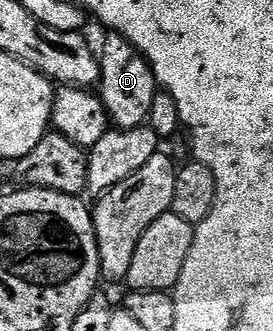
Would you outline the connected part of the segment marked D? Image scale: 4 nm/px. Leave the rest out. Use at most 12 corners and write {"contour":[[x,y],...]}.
{"contour":[[110,32],[99,95],[119,129],[148,122],[159,91],[145,54]]}

